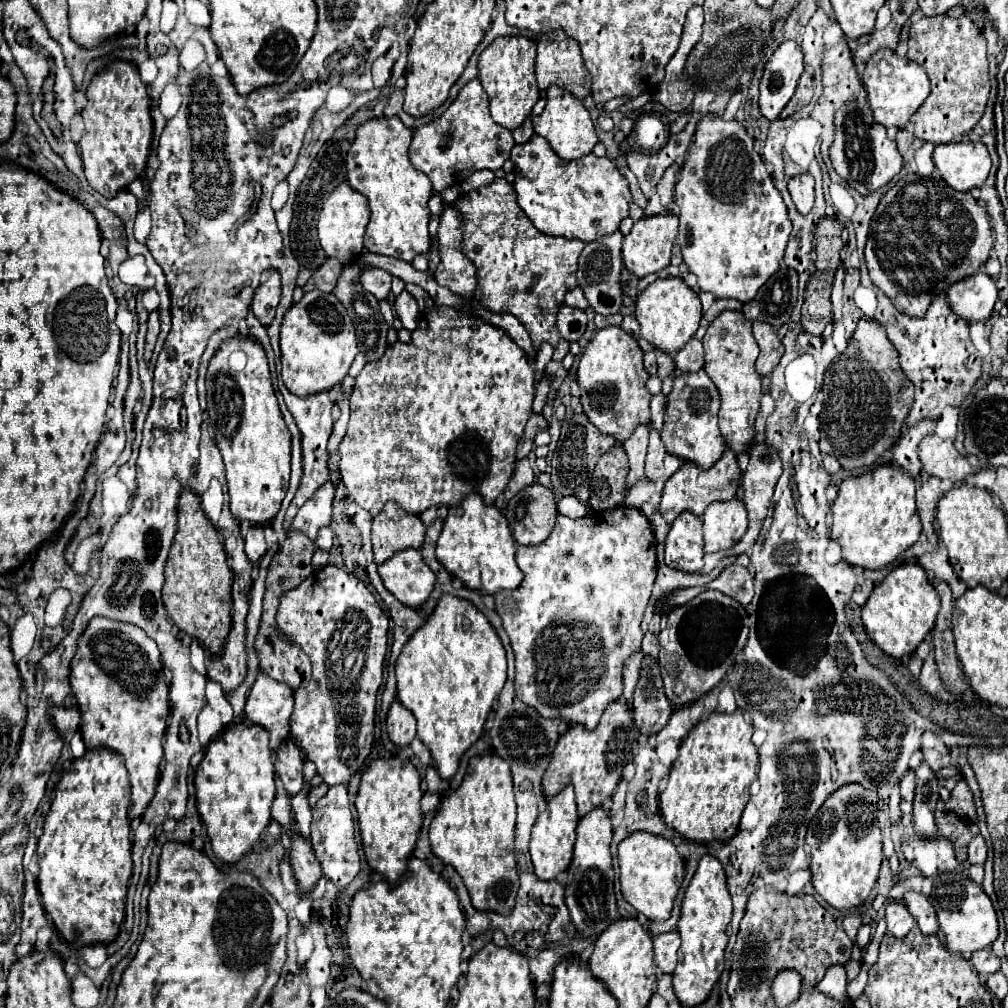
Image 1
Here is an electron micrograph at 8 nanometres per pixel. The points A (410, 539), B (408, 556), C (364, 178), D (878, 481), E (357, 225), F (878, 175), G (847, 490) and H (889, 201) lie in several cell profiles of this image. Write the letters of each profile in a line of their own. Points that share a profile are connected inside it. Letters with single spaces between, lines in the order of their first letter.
A
B
C
D G
E
F
H

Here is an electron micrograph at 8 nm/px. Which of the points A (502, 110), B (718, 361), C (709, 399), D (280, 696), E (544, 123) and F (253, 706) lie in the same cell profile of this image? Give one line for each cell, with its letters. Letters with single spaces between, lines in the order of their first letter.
A
B
C
D F
E

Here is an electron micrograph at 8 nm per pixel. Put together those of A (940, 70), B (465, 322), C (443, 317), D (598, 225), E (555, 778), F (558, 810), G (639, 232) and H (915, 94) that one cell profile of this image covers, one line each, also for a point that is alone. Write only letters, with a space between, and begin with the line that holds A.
A
B C
D
E
F
G
H

